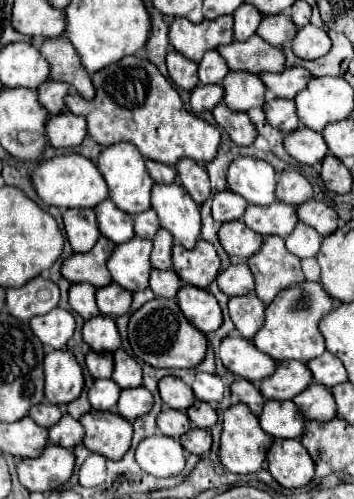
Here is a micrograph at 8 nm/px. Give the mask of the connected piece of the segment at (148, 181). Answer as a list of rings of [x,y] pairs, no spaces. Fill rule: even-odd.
[[[120,142],[120,144],[112,144],[112,146],[104,148],[98,156],[96,166],[110,188],[110,200],[118,208],[122,208],[124,212],[128,212],[132,216],[150,208],[150,192],[152,192],[154,180],[150,178],[150,174],[146,170],[146,160],[142,158],[142,154],[136,150],[134,144]]]

